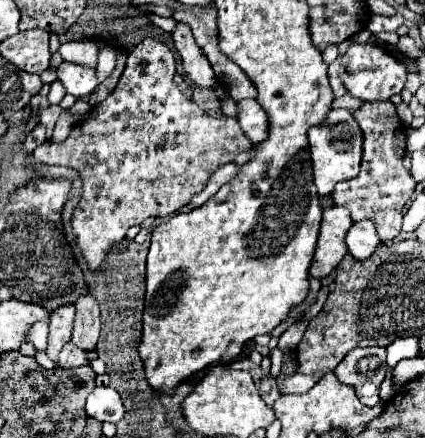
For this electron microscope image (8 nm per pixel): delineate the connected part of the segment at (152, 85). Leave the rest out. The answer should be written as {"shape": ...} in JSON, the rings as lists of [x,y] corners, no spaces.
{"shape":[[[146,38],[138,44],[126,62],[124,74],[110,96],[90,110],[88,118],[78,122],[70,136],[62,142],[46,140],[34,150],[34,158],[42,164],[62,164],[78,170],[84,180],[84,200],[74,210],[74,236],[78,246],[84,252],[84,258],[92,270],[102,264],[106,250],[114,242],[120,242],[128,228],[140,226],[148,216],[168,216],[180,212],[190,204],[192,196],[200,194],[222,164],[234,160],[236,154],[252,148],[252,142],[242,132],[240,124],[234,118],[212,118],[188,96],[182,94],[178,84],[174,84],[176,60],[172,50],[152,38]]]}

